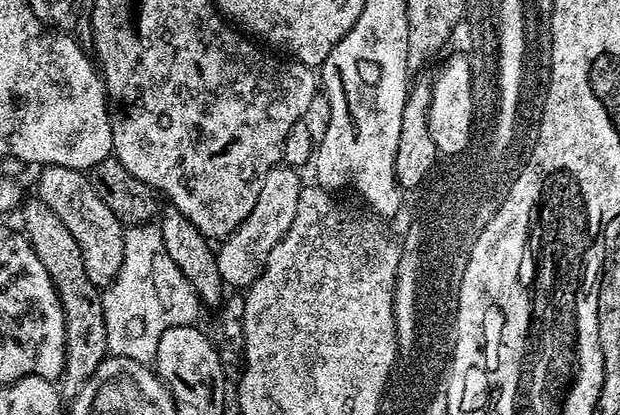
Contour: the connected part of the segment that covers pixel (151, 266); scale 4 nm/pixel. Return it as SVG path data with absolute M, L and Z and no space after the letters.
M158 224L130 226L123 237L125 255L122 269L110 287L101 294L106 345L114 357L151 363L155 360L160 340L167 330L192 325L197 321L201 302L182 271L172 268L165 277L164 271L170 266L171 257Z

